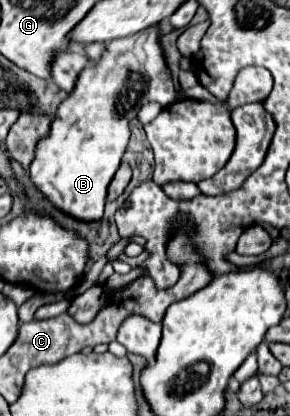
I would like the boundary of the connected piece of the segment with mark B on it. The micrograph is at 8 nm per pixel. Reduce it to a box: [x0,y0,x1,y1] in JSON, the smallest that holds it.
[30,25,176,221]

